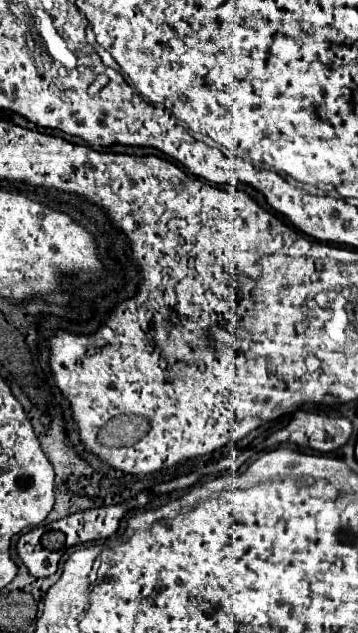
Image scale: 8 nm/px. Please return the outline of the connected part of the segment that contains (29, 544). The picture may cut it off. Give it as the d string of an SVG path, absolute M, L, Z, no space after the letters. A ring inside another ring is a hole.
M35 527L31 531L27 531L25 535L19 537L17 541L17 555L21 557L23 565L29 569L29 573L33 577L49 577L57 571L57 561L61 557L63 549L57 551L47 551L43 547L43 533L47 529L45 527Z

